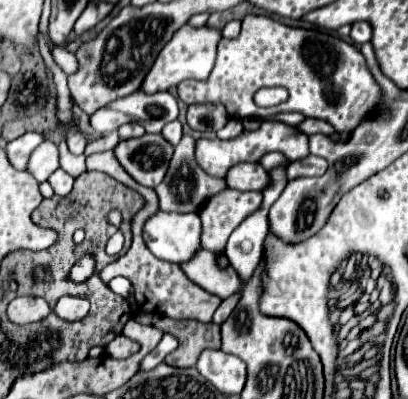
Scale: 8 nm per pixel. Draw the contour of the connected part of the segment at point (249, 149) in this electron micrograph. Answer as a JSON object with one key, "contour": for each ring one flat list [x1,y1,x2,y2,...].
{"contour":[[263,122,259,130,255,132,243,132,241,136,233,138,233,140,219,140,219,138,203,138,197,142,197,162,201,164,201,168,211,174,211,176,219,176,225,178,227,170,239,162,259,162,259,158,267,152,281,152,285,154,289,160,301,160,309,154,307,150,307,136,297,132,293,126,281,124,281,122]]}

